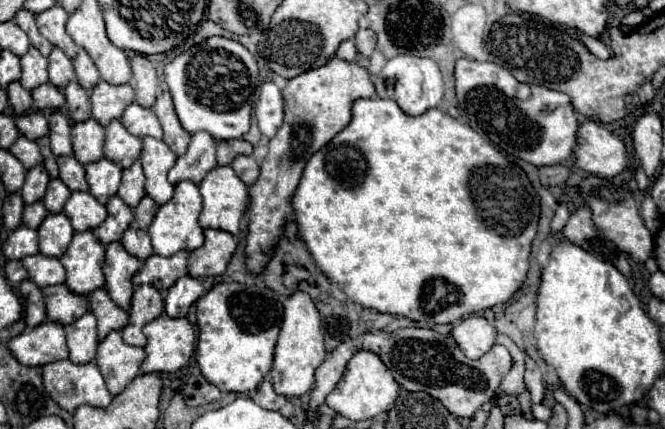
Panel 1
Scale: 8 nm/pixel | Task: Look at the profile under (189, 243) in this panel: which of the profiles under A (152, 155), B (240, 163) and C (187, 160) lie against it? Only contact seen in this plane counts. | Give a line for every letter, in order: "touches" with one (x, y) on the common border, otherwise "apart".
A: touches (170, 198)
B: apart
C: touches (187, 179)

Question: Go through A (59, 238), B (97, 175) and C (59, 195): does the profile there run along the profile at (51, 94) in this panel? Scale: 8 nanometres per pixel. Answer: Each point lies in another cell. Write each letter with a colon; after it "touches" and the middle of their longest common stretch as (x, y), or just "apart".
A: apart
B: apart
C: apart

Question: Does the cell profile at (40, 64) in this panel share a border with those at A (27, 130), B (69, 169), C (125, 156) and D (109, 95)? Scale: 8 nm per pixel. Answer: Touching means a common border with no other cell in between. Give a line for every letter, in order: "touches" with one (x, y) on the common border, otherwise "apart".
A: apart
B: apart
C: apart
D: apart

